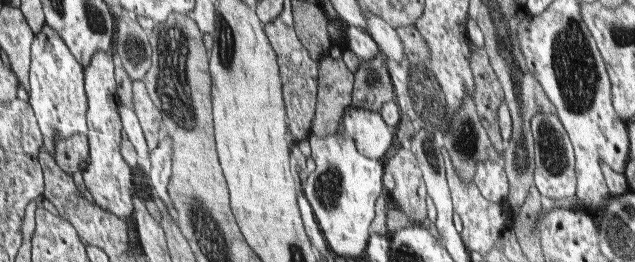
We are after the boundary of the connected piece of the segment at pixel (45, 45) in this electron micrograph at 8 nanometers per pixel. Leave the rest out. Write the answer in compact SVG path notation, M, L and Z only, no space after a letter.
M42 25L42 29L35 34L31 45L31 64L29 67L30 93L27 96L31 108L35 111L40 130L43 133L44 147L54 155L54 137L56 135L72 136L74 134L87 134L87 112L90 103L87 101L86 81L83 76L83 64L71 53L68 44L65 44L60 34L50 25Z

